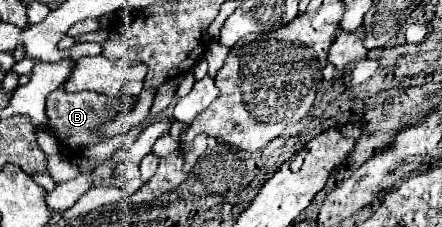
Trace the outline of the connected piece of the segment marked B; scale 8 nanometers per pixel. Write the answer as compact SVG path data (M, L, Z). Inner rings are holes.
M61 85L47 97L47 119L49 119L47 131L57 139L65 157L79 159L85 153L85 149L99 145L107 139L105 135L99 133L99 127L117 117L117 111L115 111L117 105L119 105L119 99L101 95L95 91L69 93L65 91L65 85Z

